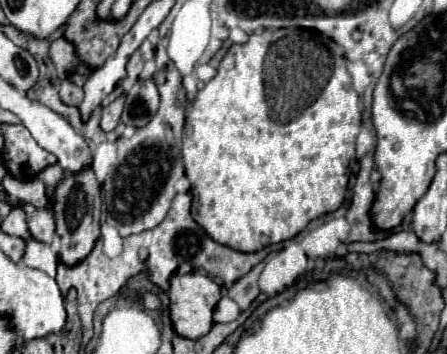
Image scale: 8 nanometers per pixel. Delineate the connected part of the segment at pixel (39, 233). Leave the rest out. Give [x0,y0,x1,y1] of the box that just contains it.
[23,203,55,243]

